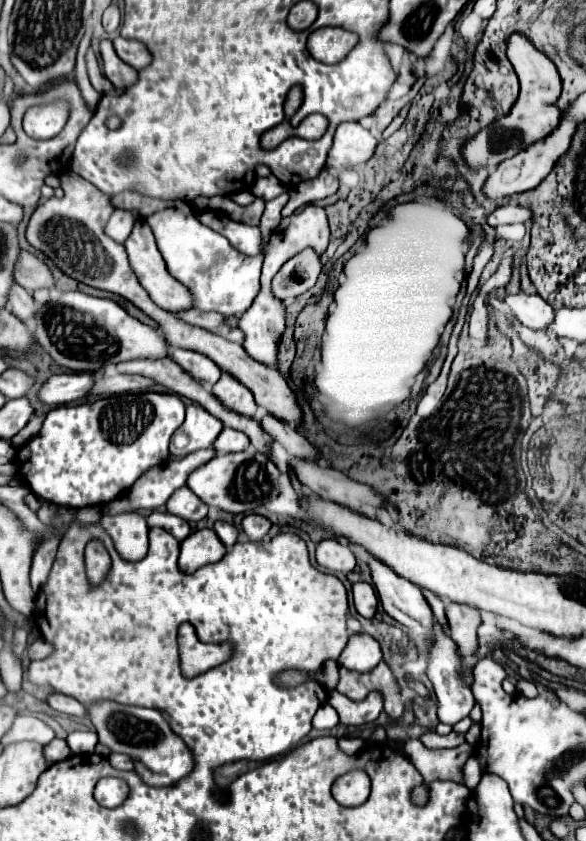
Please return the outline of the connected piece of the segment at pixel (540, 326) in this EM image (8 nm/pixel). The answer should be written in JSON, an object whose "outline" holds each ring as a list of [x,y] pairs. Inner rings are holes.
{"outline":[[[507,294],[503,301],[517,315],[513,326],[518,335],[521,327],[527,327],[531,331],[543,331],[547,325],[553,323],[555,309],[549,303],[545,303],[539,295]]]}

